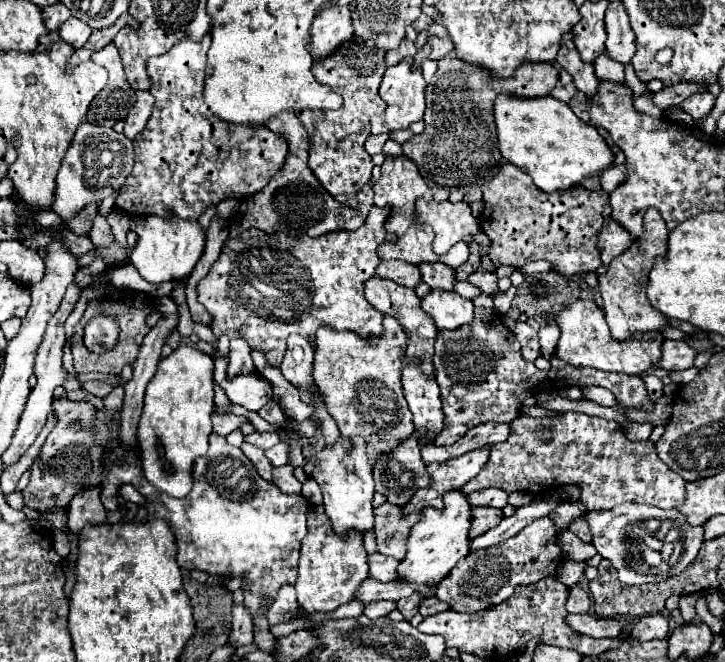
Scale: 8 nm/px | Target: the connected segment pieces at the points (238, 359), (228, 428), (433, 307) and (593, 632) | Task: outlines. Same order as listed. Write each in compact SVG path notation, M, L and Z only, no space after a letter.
M232 338L230 340L230 366L228 366L228 376L238 376L238 374L254 374L256 368L250 358L250 346L242 338Z
M212 412L211 420L213 424L213 432L224 437L230 434L233 430L239 428L242 423L248 422L243 416L237 416L233 413L221 415L216 414L215 412Z
M430 290L430 294L422 298L422 310L434 318L438 330L456 330L462 324L470 324L474 318L472 300L456 292Z
M568 614L566 624L572 630L592 638L616 638L622 632L622 624L616 618L596 618L592 614Z

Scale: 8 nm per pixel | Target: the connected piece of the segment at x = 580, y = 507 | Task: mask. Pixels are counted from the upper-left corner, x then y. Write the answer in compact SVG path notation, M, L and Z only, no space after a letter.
M564 502L556 508L556 512L550 516L550 520L556 524L556 528L566 528L576 518L582 518L586 514L586 506L582 502Z

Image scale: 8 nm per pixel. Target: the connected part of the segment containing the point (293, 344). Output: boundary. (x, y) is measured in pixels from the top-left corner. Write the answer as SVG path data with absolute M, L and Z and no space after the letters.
M290 336L288 348L280 366L282 376L292 382L300 390L312 390L316 392L314 380L312 380L312 360L314 360L314 346L304 336Z

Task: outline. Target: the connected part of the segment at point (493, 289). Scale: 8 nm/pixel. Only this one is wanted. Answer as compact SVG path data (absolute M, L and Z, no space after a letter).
M482 256L478 270L468 276L468 282L474 284L474 286L478 286L484 294L494 296L494 294L500 294L500 290L498 290L498 286L496 286L496 278L498 278L498 276L496 276L496 266L486 268L486 262L488 262L488 258Z

